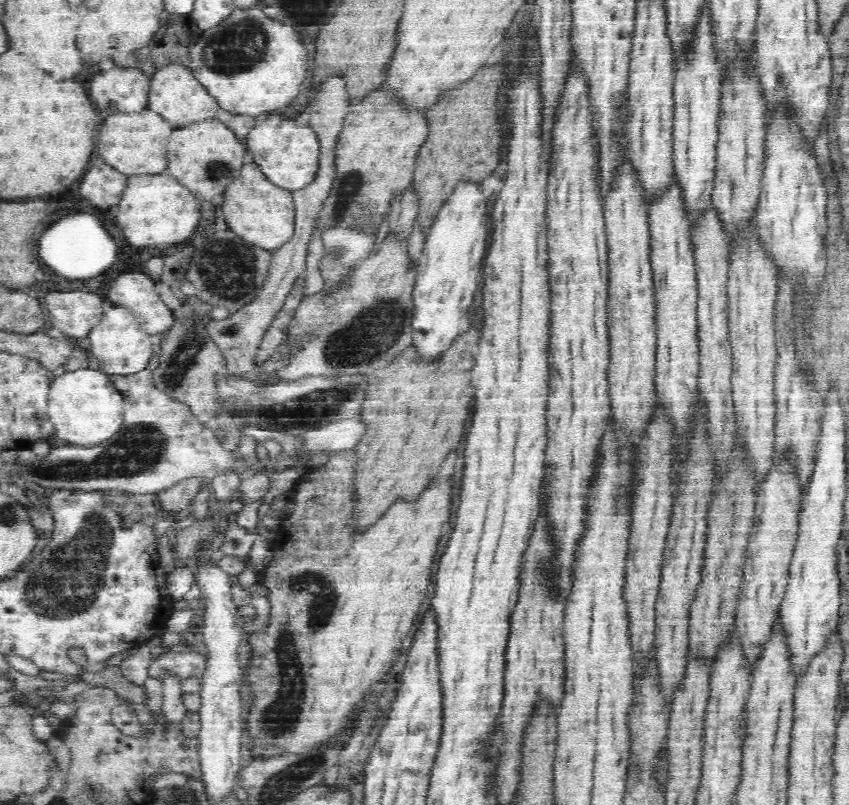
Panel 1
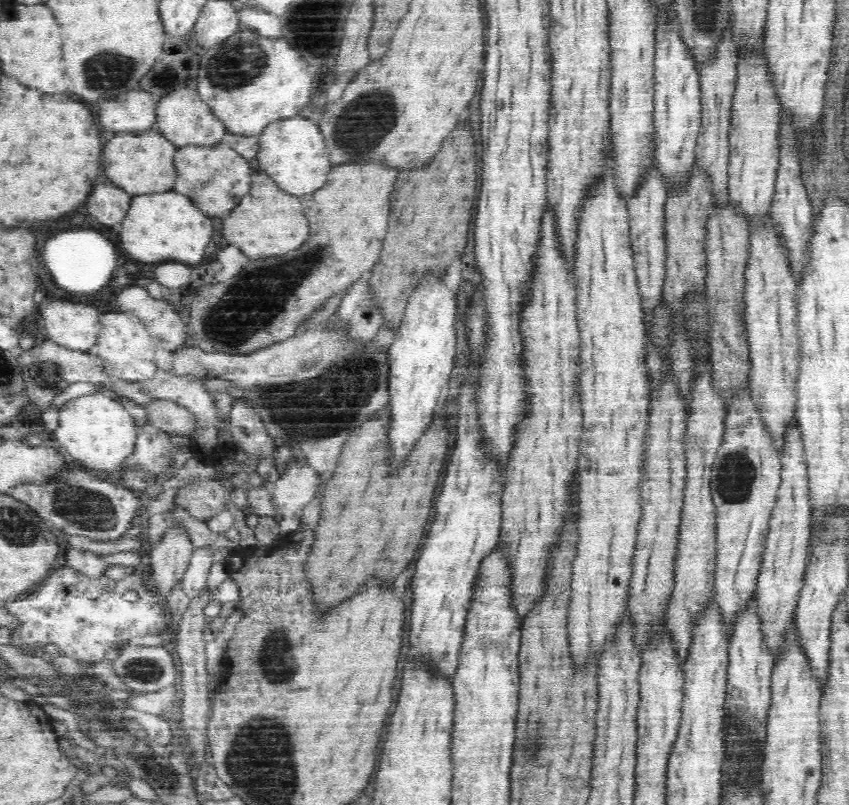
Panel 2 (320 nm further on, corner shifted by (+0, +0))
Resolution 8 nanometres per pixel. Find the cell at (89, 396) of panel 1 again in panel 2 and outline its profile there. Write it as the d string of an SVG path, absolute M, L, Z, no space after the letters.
M103 393L72 398L58 409L57 445L87 468L114 468L134 448L137 426L122 403Z

